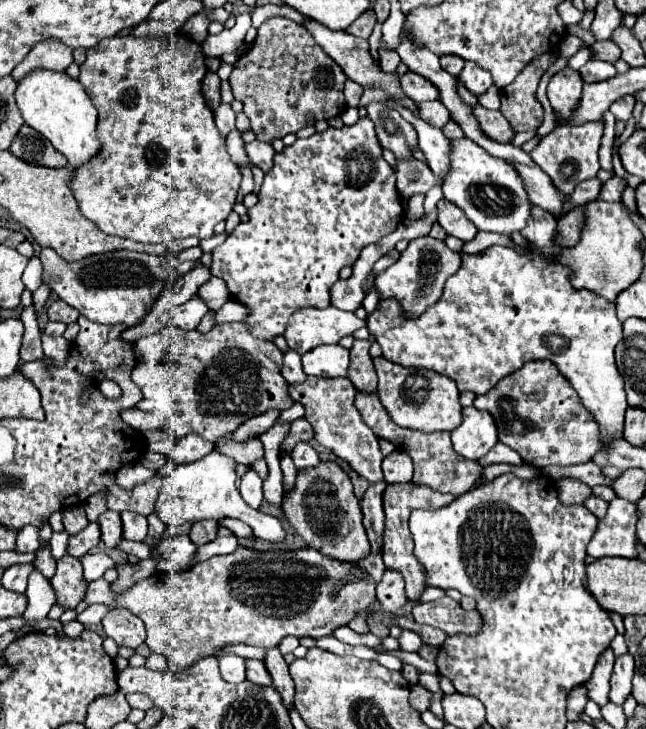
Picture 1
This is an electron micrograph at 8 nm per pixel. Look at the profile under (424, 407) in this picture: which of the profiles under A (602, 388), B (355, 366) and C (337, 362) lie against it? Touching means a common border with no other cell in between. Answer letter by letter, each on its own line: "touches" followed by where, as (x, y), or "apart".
A: touches (424, 369)
B: touches (375, 373)
C: apart

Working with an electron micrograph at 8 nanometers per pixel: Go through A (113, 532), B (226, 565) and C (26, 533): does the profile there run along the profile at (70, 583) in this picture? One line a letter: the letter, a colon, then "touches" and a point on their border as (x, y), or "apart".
A: apart
B: touches (86, 590)
C: apart

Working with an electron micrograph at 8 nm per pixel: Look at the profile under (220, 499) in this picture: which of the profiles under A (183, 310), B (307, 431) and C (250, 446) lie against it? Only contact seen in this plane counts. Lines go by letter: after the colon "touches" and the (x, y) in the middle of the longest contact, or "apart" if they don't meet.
A: apart
B: apart
C: touches (227, 455)

